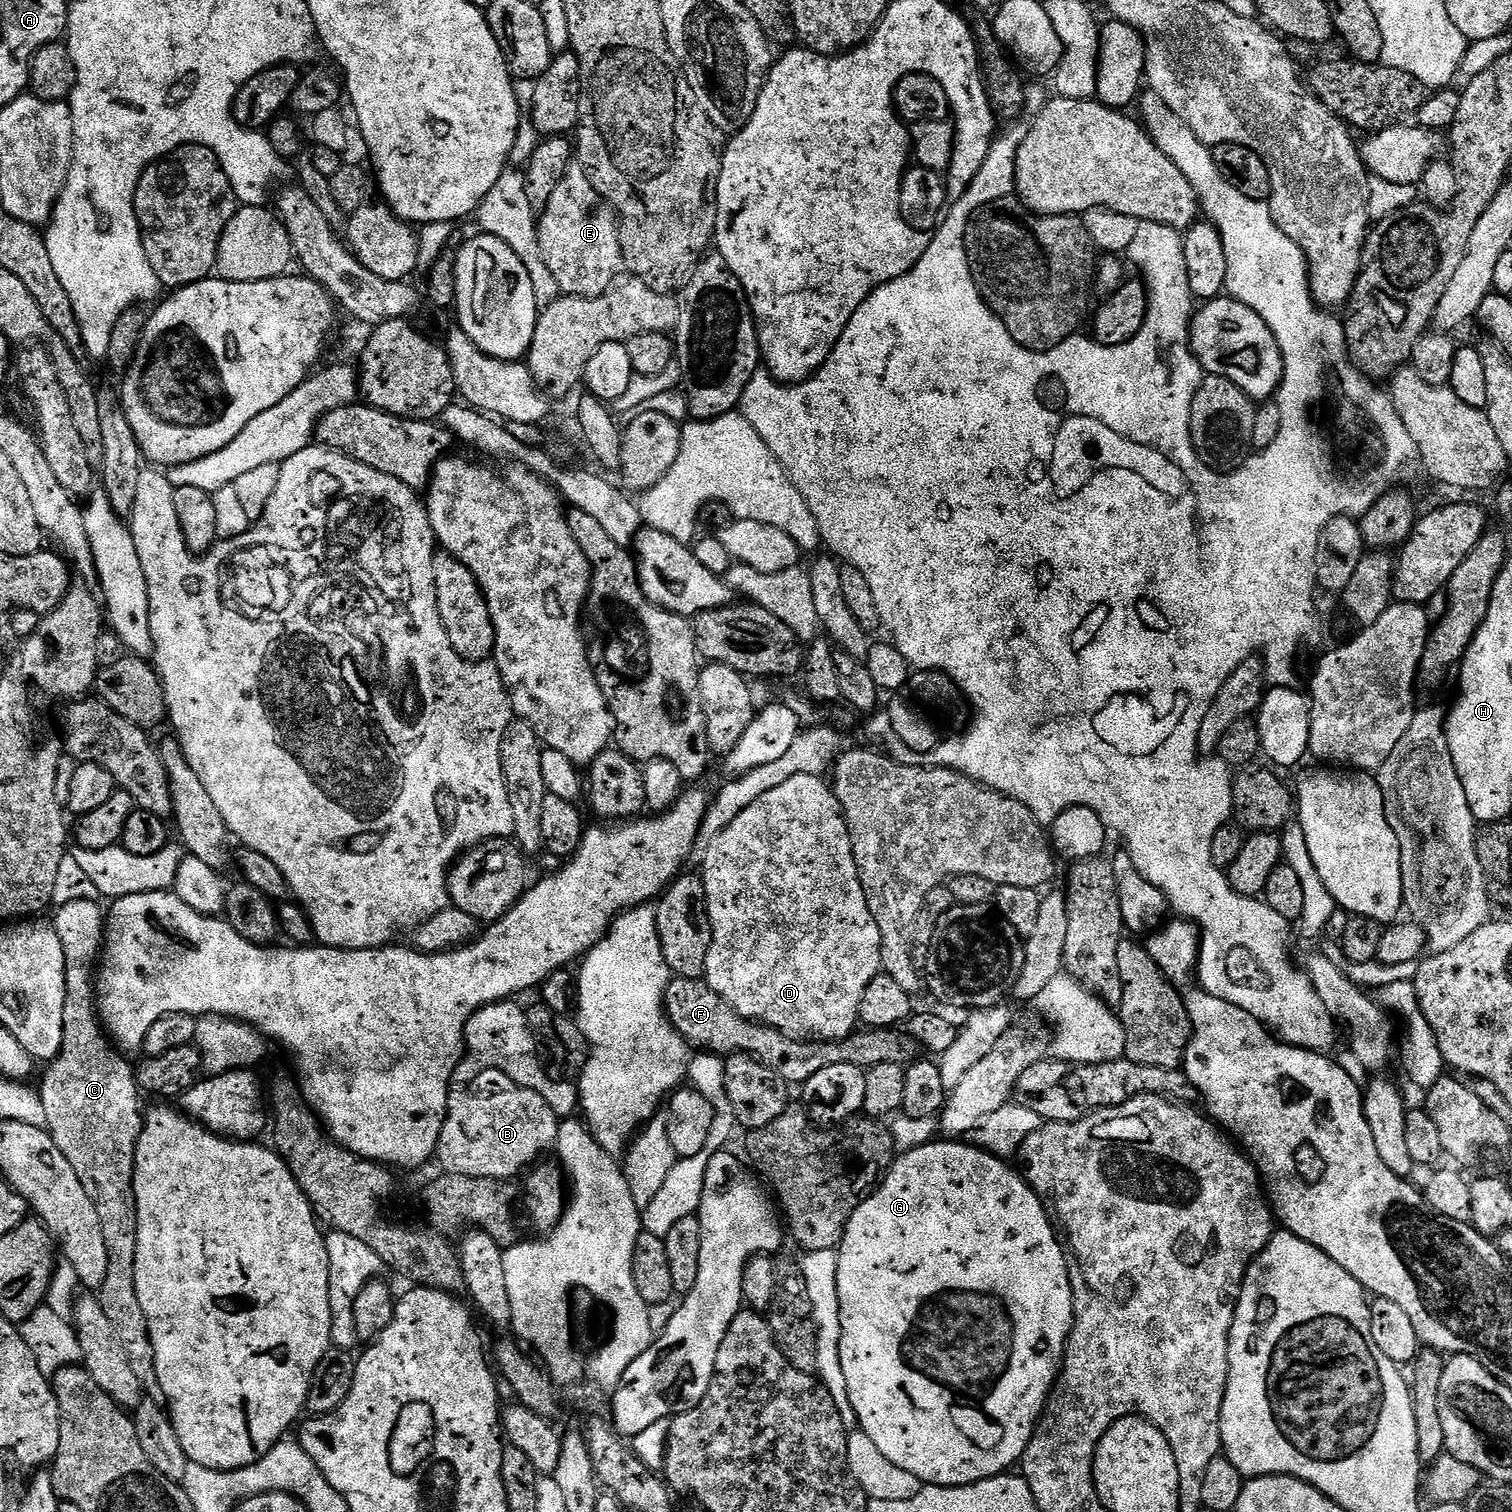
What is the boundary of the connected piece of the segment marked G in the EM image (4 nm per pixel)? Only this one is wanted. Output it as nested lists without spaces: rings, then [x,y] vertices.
[[[940,1138],[931,1144],[899,1153],[893,1159],[892,1167],[884,1173],[879,1187],[865,1196],[854,1210],[844,1237],[840,1239],[837,1258],[841,1316],[840,1360],[850,1403],[857,1414],[859,1431],[873,1440],[874,1446],[878,1446],[878,1450],[882,1450],[882,1454],[886,1454],[894,1466],[910,1470],[910,1474],[917,1476],[924,1486],[964,1487],[992,1476],[1003,1476],[1015,1469],[1012,1468],[1015,1464],[1017,1467],[1023,1461],[1024,1451],[1036,1433],[1036,1426],[1044,1415],[1044,1406],[1052,1395],[1052,1385],[1056,1383],[1060,1365],[1064,1362],[1064,1347],[1068,1345],[1068,1336],[1072,1333],[1074,1276],[1068,1273],[1070,1260],[1065,1245],[1044,1201],[1019,1171],[1008,1164],[1007,1159],[994,1156],[982,1148],[953,1142],[948,1138]]]

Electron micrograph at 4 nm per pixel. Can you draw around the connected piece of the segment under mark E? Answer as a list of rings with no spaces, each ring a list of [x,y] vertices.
[[[579,166],[569,167],[554,194],[550,194],[550,202],[538,216],[538,231],[542,258],[550,266],[550,274],[558,278],[558,286],[565,296],[601,296],[625,271],[618,217]]]

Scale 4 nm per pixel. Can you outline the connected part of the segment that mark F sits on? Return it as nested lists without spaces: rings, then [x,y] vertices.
[[[673,979],[668,986],[668,993],[664,995],[664,1011],[668,1014],[669,1022],[676,1027],[676,1032],[682,1034],[689,1045],[723,1058],[737,1054],[750,1056],[777,1072],[789,1086],[803,1086],[810,1078],[814,1078],[814,1074],[818,1074],[818,1070],[826,1070],[826,1066],[849,1064],[867,1070],[879,1064],[907,1066],[915,1064],[918,1059],[916,1040],[907,1031],[896,1028],[868,1028],[857,1030],[844,1040],[816,1038],[809,1042],[780,1032],[769,1024],[747,1020],[708,985],[707,979]]]

